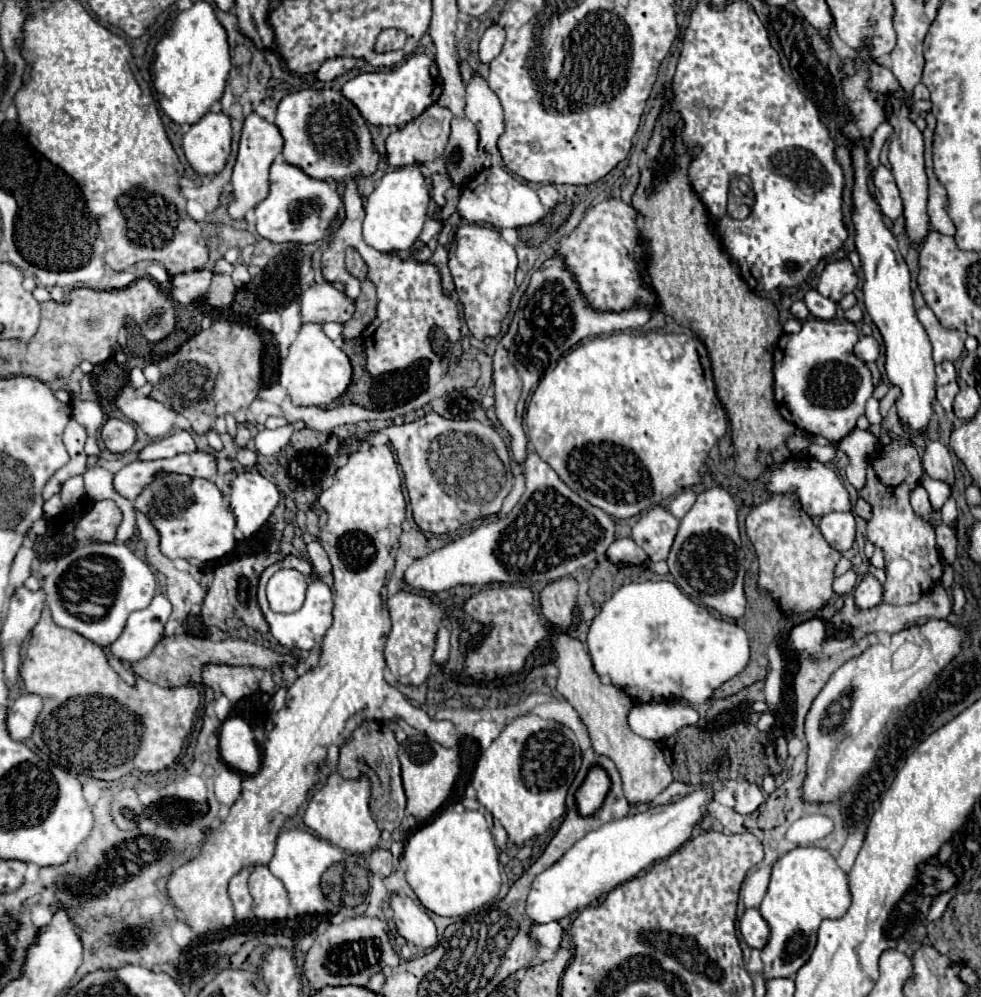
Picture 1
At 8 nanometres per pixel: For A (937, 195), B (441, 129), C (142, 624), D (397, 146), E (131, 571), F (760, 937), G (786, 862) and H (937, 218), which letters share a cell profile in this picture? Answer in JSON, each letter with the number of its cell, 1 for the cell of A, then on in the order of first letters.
{"A":1,"B":2,"C":3,"D":2,"E":4,"F":5,"G":6,"H":1}

